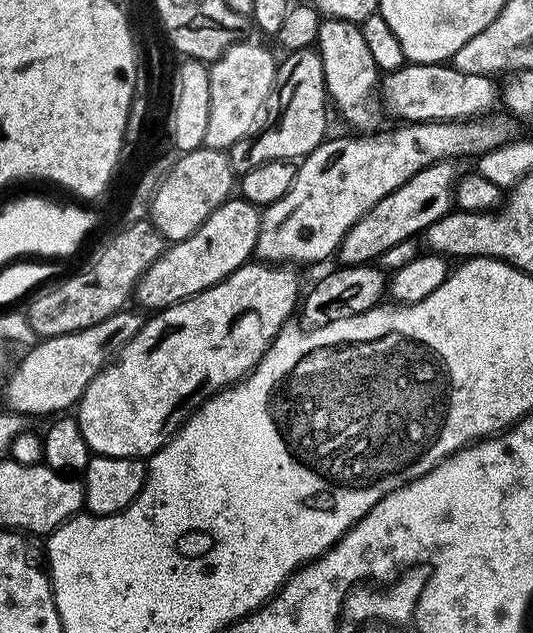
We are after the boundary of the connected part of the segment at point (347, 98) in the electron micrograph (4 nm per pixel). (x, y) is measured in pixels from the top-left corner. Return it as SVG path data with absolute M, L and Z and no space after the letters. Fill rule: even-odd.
M321 19L314 44L322 58L331 107L340 111L341 118L352 127L349 129L360 134L375 133L379 129L376 127L380 124L382 110L382 101L378 95L378 69L366 47L366 38L362 38L360 25L351 24L349 20Z

